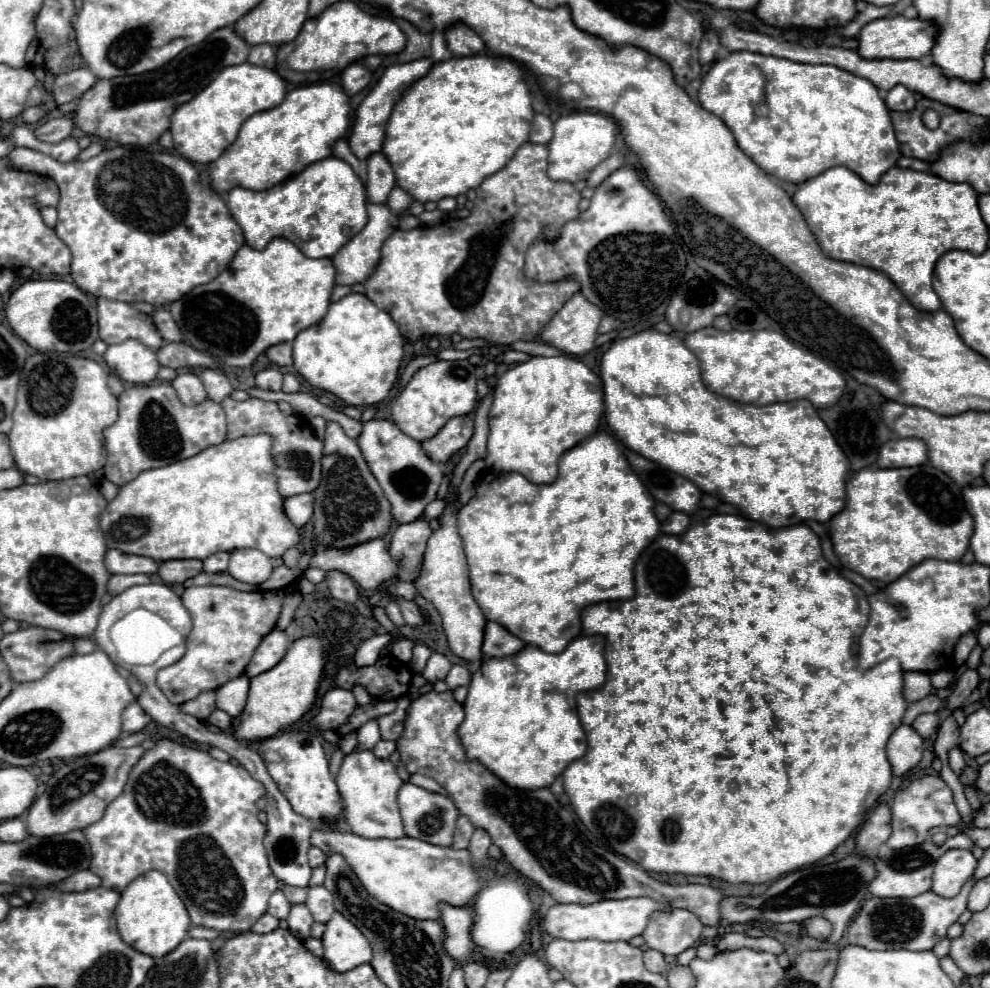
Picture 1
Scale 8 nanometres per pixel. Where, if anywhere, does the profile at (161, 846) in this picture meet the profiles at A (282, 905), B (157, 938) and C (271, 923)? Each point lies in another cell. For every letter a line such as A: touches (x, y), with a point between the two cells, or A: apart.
A: touches (269, 898)
B: touches (170, 884)
C: touches (257, 920)

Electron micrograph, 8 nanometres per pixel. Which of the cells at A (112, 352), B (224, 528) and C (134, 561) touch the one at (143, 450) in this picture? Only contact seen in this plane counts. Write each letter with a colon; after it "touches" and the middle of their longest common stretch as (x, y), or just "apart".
A: touches (141, 384)
B: touches (173, 462)
C: apart

